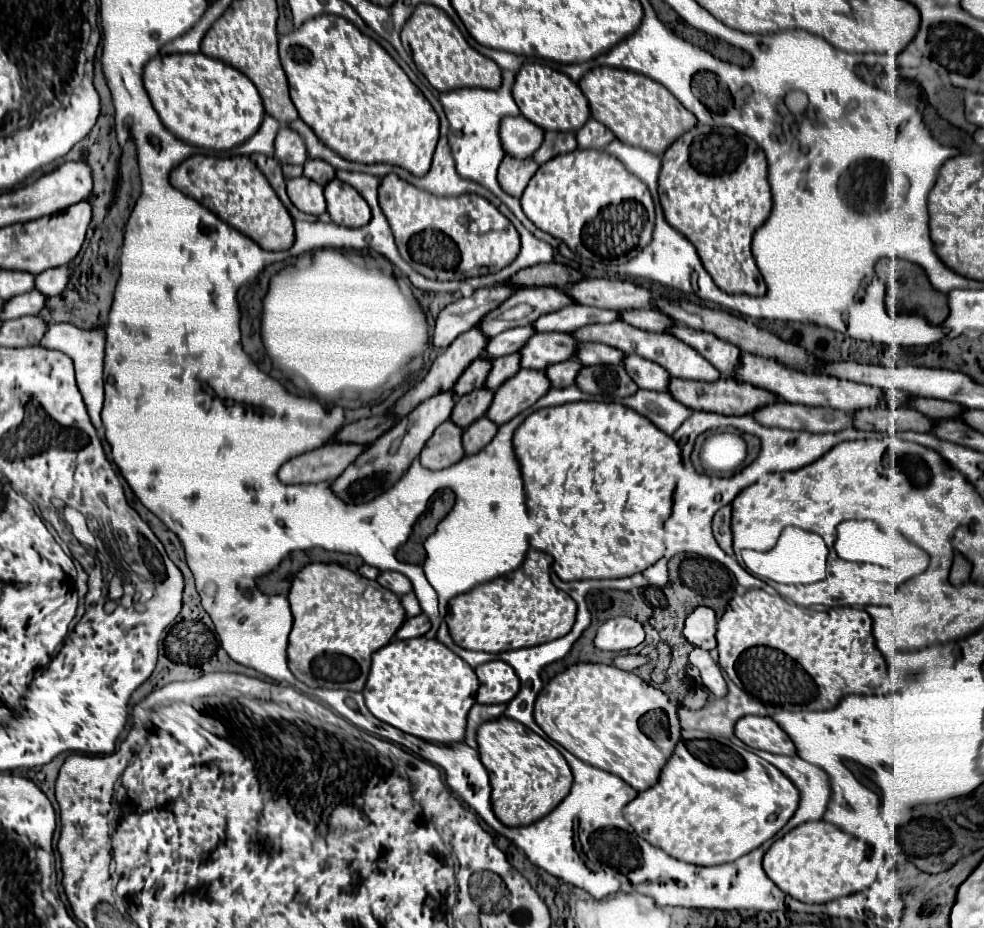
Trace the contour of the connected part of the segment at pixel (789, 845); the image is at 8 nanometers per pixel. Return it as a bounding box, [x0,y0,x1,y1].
[762,820,884,904]

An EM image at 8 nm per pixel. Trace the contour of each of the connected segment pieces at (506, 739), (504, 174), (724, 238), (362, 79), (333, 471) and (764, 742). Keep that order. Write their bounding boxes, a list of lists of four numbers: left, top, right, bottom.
[[478,716,572,826],[498,156,538,198],[658,126,772,294],[280,16,438,176],[278,442,368,484],[736,716,796,756]]

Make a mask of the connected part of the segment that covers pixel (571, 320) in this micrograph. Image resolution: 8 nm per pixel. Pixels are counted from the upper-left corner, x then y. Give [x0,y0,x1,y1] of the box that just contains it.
[534,304,622,332]

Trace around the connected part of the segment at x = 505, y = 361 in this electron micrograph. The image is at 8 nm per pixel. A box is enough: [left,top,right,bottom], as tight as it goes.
[486,352,522,390]

